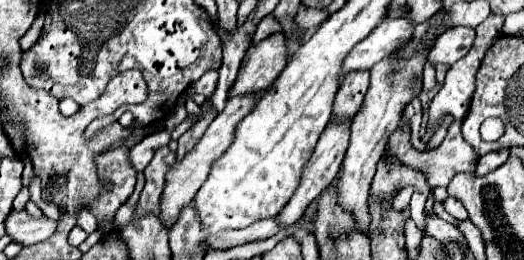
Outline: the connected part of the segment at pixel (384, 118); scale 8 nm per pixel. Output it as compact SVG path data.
M436 31L436 35L428 35L428 39L424 39L424 51L420 51L420 55L416 55L416 59L410 59L408 63L396 63L396 55L410 43L404 41L404 45L396 47L396 51L392 51L392 55L386 55L380 63L376 63L370 69L370 87L364 99L362 109L356 113L356 117L352 119L352 137L350 137L350 147L346 151L344 163L342 163L342 177L340 177L340 185L338 185L338 201L340 205L344 205L350 215L354 217L356 225L362 231L370 231L370 211L368 211L368 191L370 191L370 183L376 171L376 163L382 157L382 151L388 143L388 135L398 127L404 107L420 93L422 89L422 67L428 59L428 47L432 47L432 43L436 43L438 35L444 31Z

